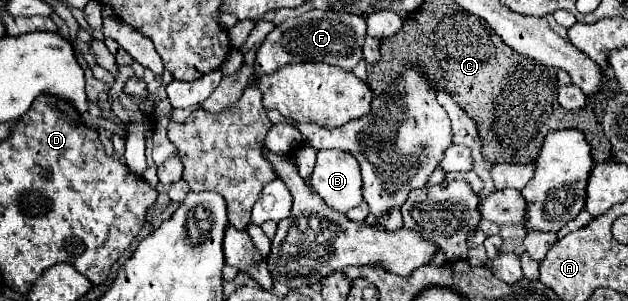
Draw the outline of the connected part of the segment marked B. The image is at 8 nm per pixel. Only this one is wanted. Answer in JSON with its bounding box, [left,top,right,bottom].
[307,149,363,213]

